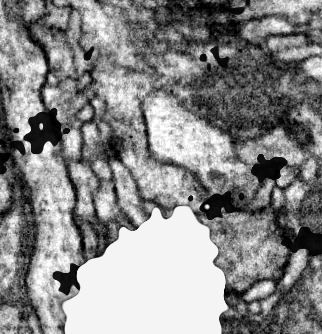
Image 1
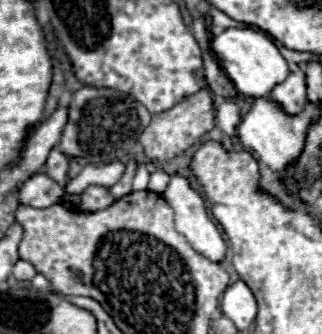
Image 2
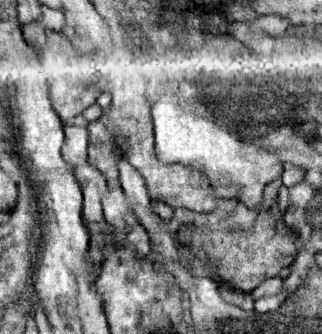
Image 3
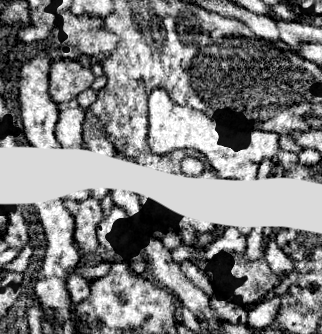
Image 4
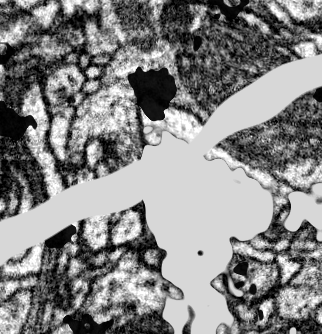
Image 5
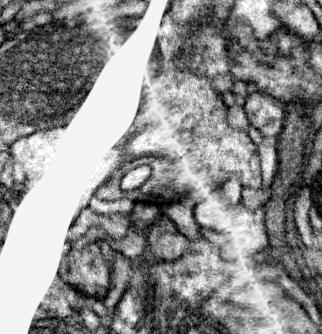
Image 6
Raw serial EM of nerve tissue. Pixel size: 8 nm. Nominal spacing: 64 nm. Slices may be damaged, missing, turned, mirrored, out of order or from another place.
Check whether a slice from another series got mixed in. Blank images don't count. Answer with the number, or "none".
2

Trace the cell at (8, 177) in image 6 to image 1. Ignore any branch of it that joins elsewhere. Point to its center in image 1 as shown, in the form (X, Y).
(176, 134)

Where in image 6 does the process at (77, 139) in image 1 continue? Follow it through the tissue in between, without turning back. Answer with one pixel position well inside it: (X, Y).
(268, 156)

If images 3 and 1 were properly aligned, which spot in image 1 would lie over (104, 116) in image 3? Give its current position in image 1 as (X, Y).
(97, 117)

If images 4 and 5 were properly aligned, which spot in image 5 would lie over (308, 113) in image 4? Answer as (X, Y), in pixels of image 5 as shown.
(319, 159)

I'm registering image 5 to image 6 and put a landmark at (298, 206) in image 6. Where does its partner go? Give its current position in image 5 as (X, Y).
(29, 180)

